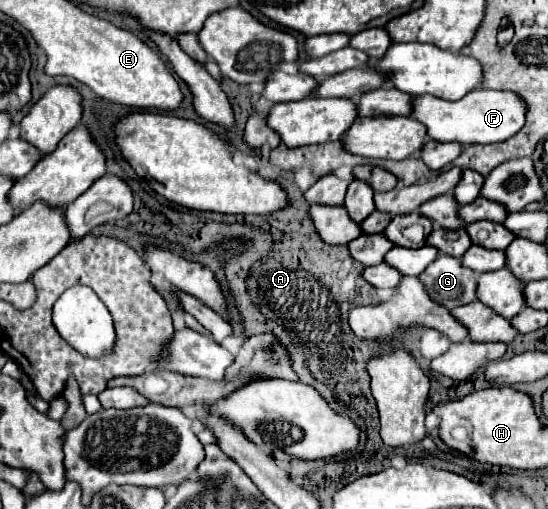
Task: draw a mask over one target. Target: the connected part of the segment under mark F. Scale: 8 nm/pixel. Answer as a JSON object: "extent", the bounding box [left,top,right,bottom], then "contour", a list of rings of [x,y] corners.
{"extent":[413,89,527,145],"contour":[[[475,89],[467,93],[459,101],[447,101],[447,99],[437,99],[437,97],[415,97],[413,99],[413,113],[417,121],[421,121],[427,127],[427,133],[435,141],[459,141],[461,145],[469,143],[499,143],[507,141],[519,129],[525,125],[525,115],[527,115],[527,103],[517,97],[517,93],[511,91],[491,91],[491,89]]]}

